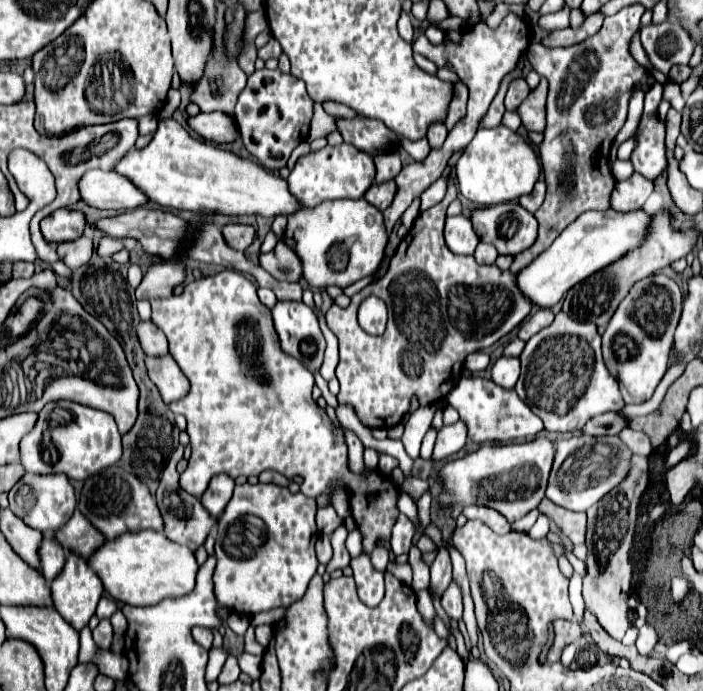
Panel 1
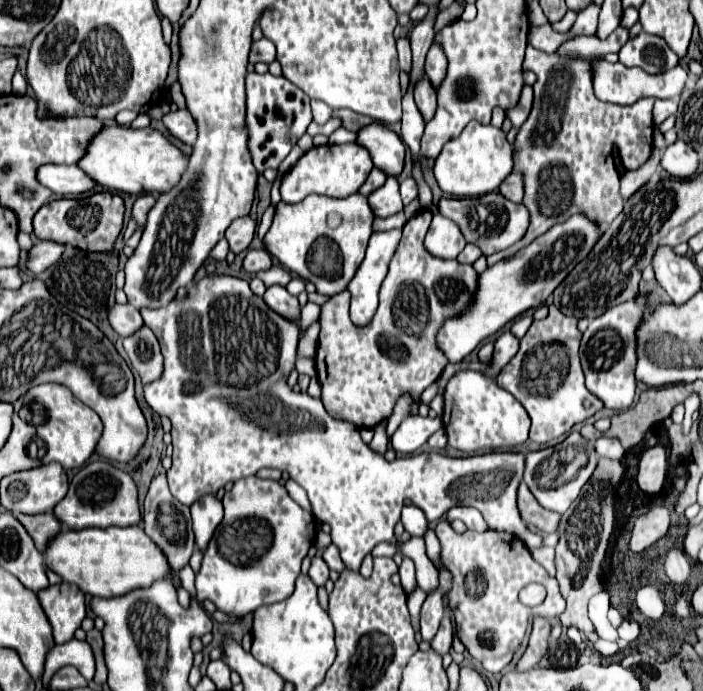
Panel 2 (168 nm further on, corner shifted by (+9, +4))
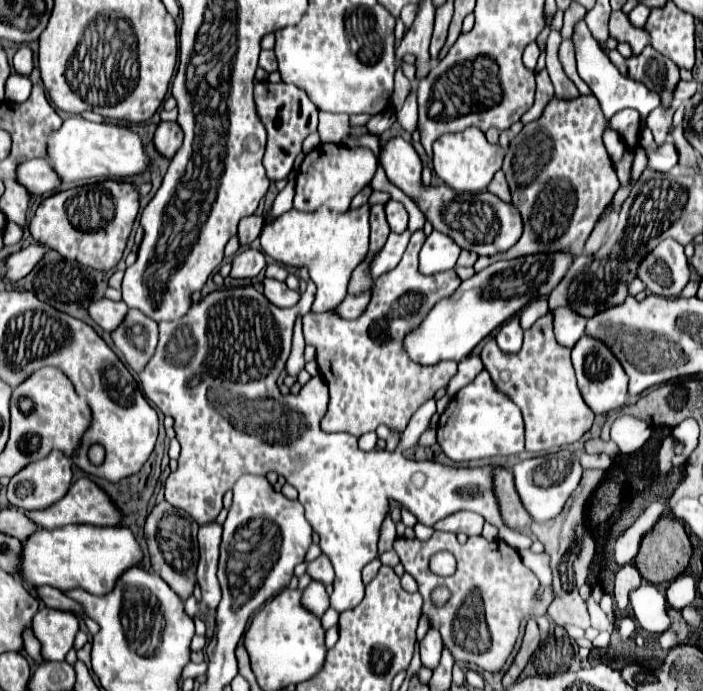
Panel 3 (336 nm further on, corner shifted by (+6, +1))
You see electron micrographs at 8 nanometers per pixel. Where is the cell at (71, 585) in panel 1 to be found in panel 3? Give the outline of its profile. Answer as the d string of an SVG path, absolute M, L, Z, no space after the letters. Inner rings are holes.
M41 608L33 622L33 632L41 642L41 658L45 662L61 662L73 648L75 634L79 630L79 620L71 612Z

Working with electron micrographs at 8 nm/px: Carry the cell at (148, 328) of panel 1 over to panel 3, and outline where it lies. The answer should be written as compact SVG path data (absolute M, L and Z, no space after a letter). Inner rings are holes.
M101 298L101 300L89 304L87 314L103 330L111 332L111 330L115 330L115 326L119 322L123 322L123 314L127 314L127 304L125 302L113 302L113 300Z

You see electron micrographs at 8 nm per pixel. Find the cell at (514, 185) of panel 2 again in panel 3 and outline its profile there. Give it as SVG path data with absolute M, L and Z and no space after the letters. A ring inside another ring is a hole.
M501 170L495 172L493 180L491 180L489 186L487 186L487 192L495 194L495 196L501 198L503 202L511 202L511 198L509 198L509 186L507 186L507 182L505 182L505 174L503 174Z

